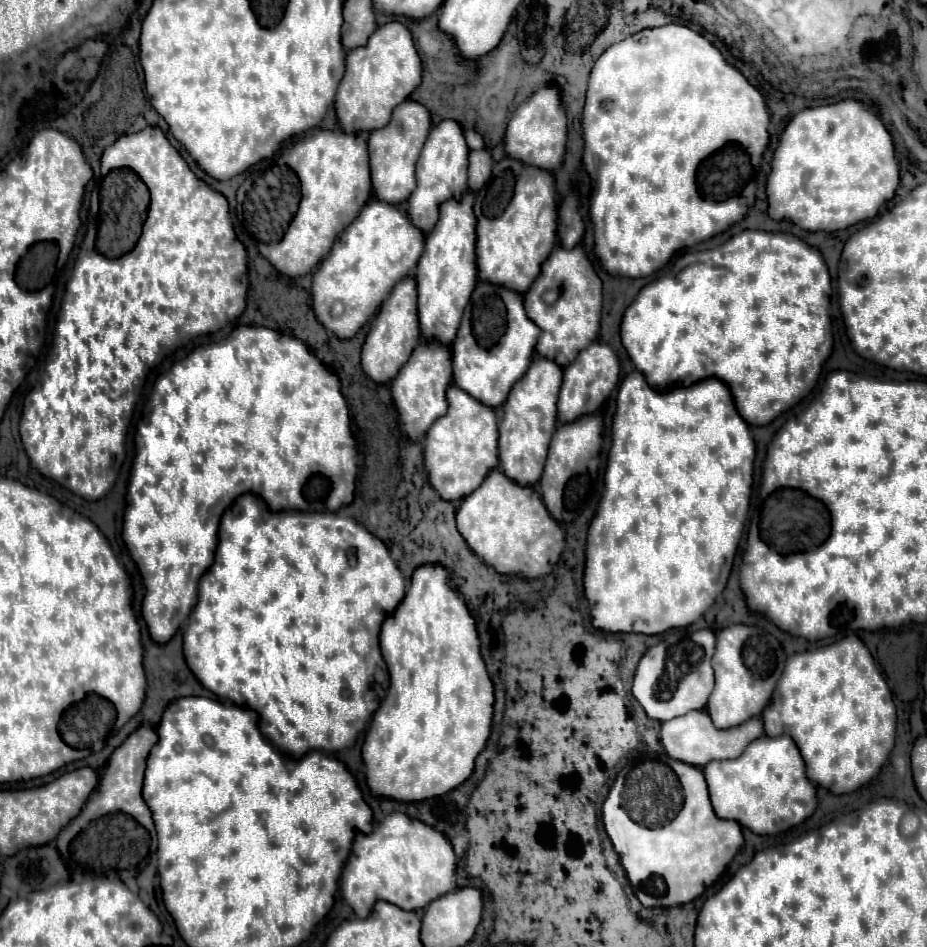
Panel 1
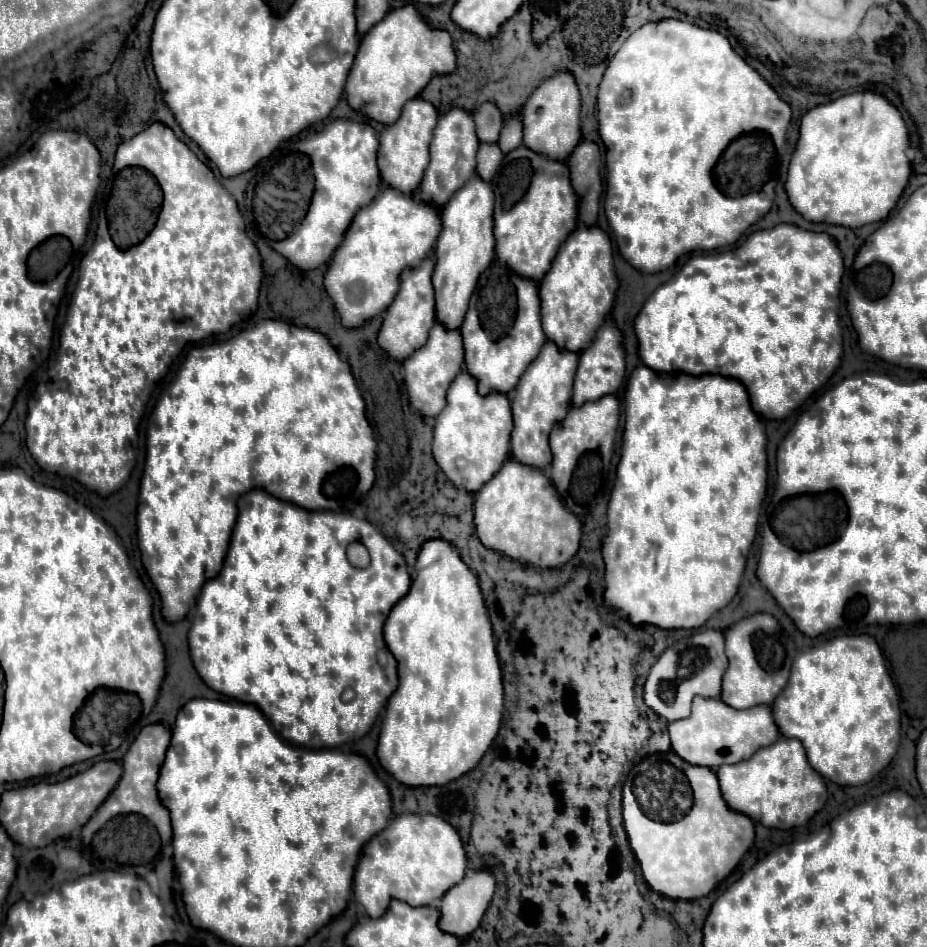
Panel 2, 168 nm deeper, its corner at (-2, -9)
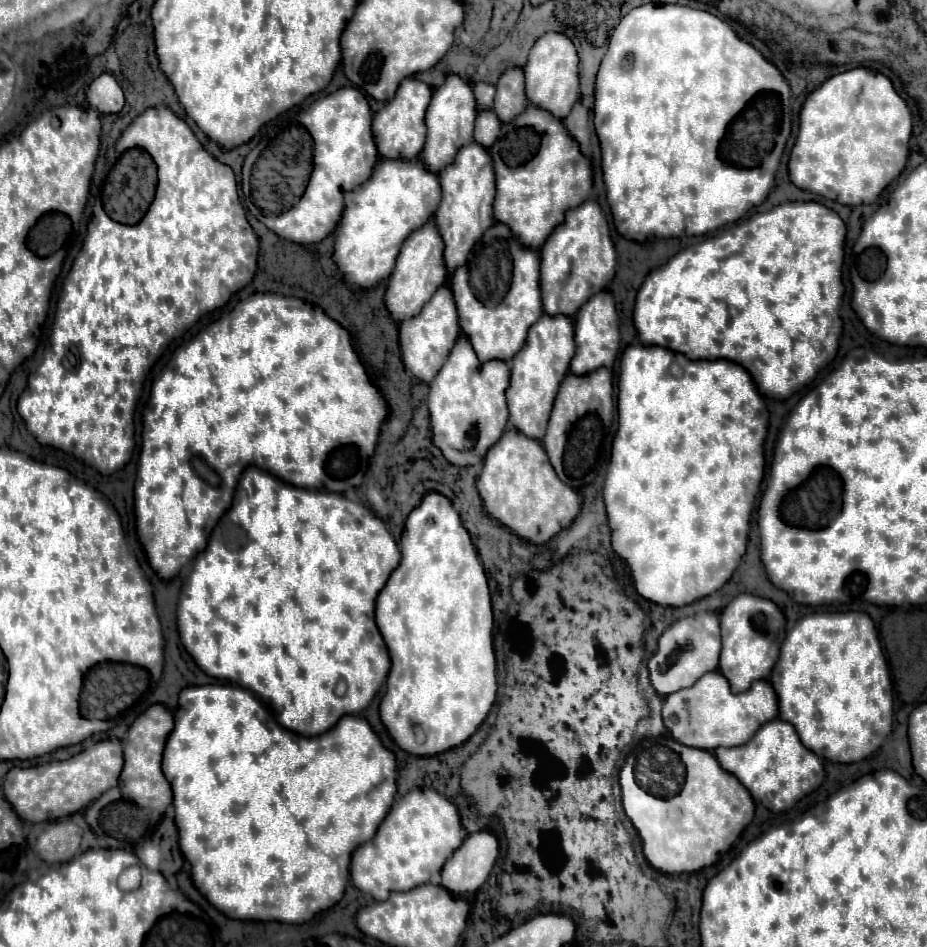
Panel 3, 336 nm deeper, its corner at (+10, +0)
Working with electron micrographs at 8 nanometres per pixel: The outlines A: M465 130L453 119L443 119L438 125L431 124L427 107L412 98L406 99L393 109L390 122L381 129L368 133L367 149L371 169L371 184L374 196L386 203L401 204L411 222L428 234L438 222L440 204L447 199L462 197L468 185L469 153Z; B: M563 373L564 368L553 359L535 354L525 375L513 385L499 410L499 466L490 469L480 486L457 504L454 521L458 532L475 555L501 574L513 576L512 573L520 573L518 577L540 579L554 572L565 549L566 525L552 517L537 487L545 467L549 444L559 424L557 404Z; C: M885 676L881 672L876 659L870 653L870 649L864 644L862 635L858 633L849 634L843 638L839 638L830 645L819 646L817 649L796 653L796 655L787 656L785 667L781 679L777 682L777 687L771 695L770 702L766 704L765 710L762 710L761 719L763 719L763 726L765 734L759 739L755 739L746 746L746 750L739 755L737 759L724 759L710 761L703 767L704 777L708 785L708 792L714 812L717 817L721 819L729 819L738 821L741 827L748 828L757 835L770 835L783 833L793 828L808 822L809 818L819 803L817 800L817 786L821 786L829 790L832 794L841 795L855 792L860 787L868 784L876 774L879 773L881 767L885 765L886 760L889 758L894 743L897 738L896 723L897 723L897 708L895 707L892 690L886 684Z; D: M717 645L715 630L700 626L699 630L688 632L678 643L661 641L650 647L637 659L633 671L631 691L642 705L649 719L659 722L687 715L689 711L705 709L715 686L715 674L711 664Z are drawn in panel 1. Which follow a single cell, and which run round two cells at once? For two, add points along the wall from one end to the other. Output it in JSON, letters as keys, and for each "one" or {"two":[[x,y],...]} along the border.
{"A":{"two":[[432,125],[426,134],[414,167],[415,187],[409,197],[401,204]]},"B":{"two":[[499,466],[506,475],[520,484],[534,483],[536,485]]},"C":{"two":[[764,734],[769,736],[787,734],[794,741],[803,758],[806,775],[816,786]]},"D":"one"}

